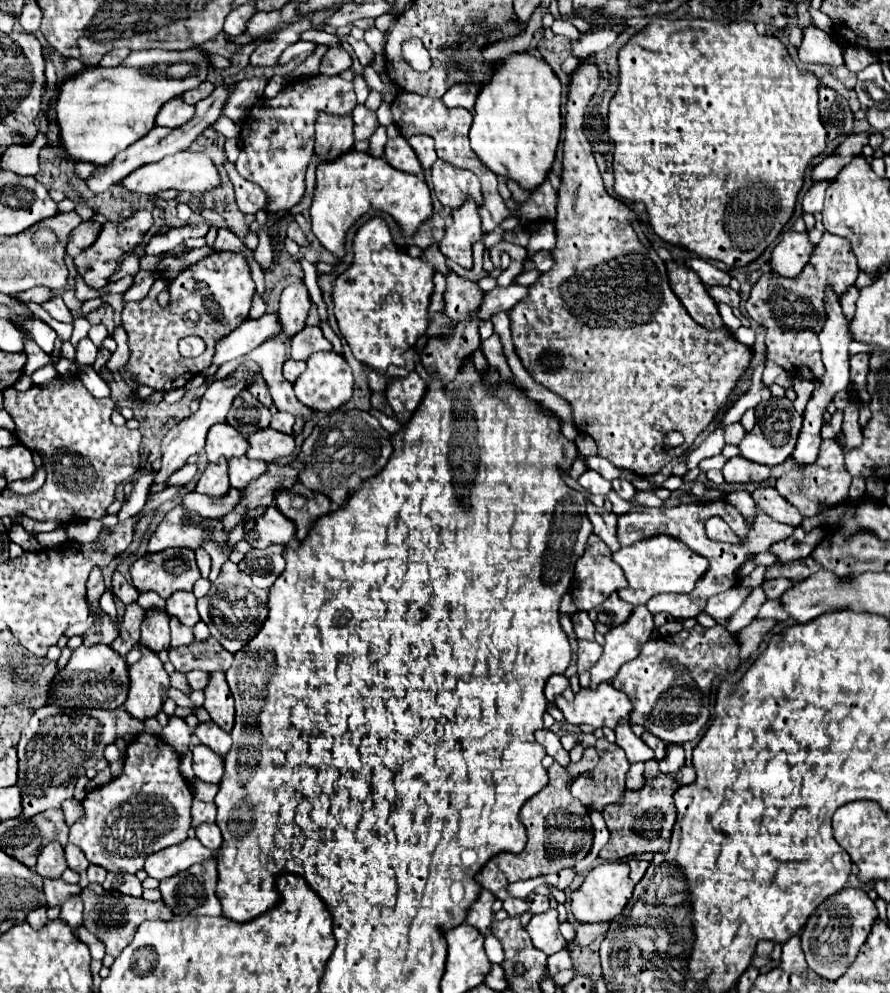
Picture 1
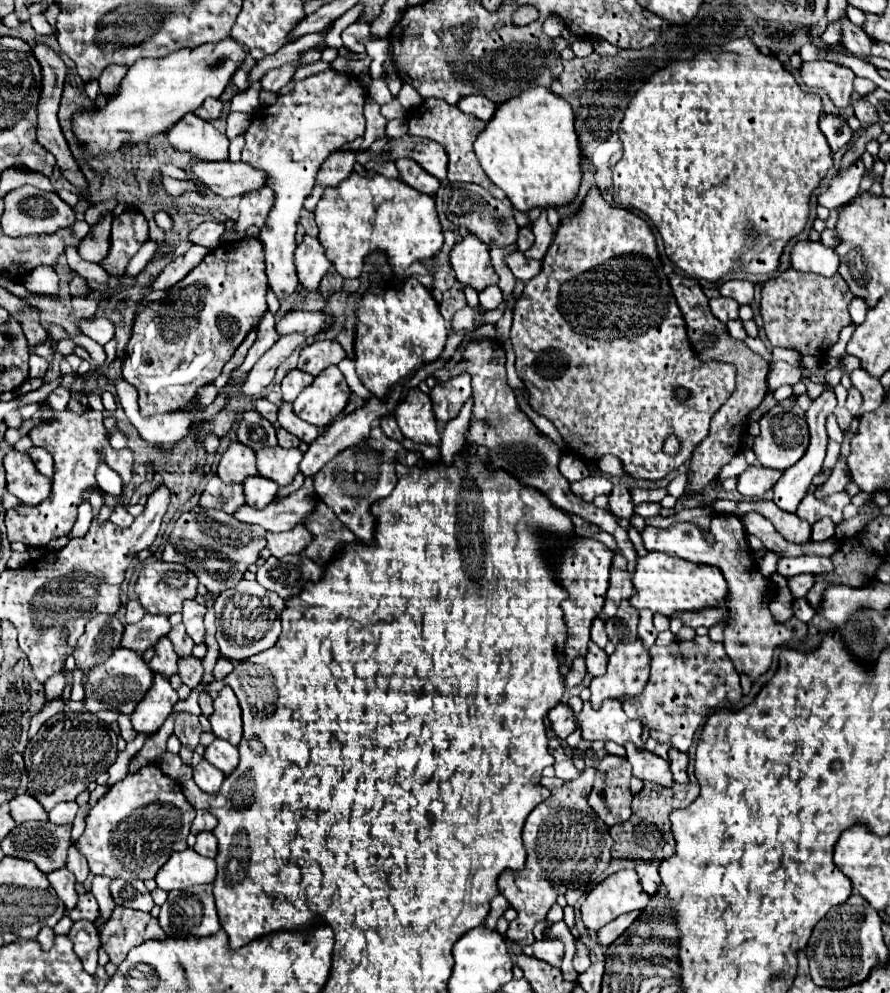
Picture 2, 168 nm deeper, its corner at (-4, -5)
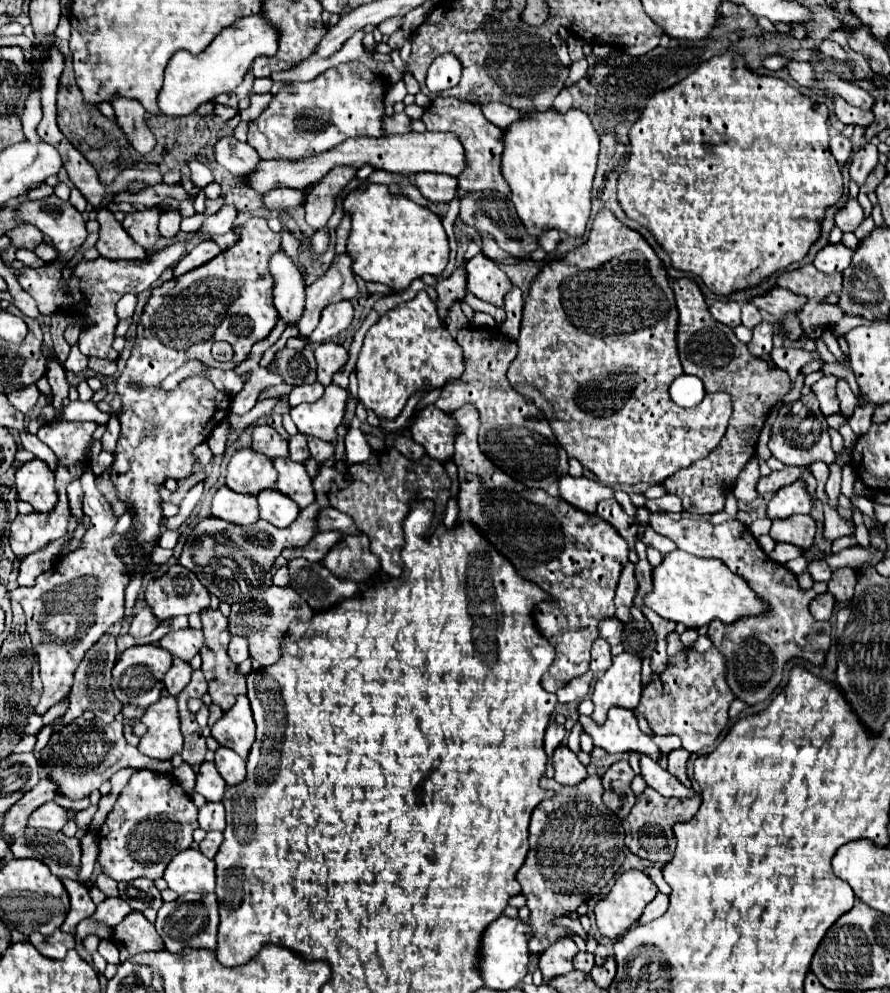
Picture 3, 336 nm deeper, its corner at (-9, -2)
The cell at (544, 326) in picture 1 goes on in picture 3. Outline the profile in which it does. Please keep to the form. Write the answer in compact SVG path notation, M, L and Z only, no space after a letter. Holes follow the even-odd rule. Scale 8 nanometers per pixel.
M603 209L599 211L599 215L593 221L589 239L585 245L577 247L575 251L571 251L565 259L561 261L553 261L547 263L543 267L543 271L537 275L537 279L531 285L529 297L525 301L523 307L523 321L521 321L521 335L517 339L519 345L519 353L513 359L509 371L507 371L507 379L511 383L511 387L515 391L519 391L521 395L533 399L533 403L545 413L553 433L557 435L561 447L565 447L567 455L577 459L585 469L589 469L597 481L605 483L605 485L615 485L615 483L663 483L667 477L675 475L679 469L685 469L689 465L693 465L693 461L703 459L709 453L709 437L711 437L711 451L719 445L719 441L723 439L725 431L727 431L727 421L731 417L731 397L729 393L709 393L699 405L695 405L693 409L683 409L679 405L675 405L669 397L669 385L673 383L675 377L681 375L681 361L679 361L679 353L677 353L677 343L675 343L675 333L677 333L677 307L675 307L675 297L673 297L673 289L669 287L667 281L667 271L663 267L663 263L659 261L659 257L655 255L655 251L649 247L649 243L633 229L621 225L615 215L611 215L611 211ZM621 373L631 373L637 381L629 393L621 393Z

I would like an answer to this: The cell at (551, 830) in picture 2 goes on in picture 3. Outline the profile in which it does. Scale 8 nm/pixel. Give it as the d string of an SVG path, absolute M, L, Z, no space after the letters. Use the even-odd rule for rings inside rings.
M597 775L587 777L583 783L575 787L561 787L555 779L541 779L541 787L553 789L553 797L547 801L541 801L531 815L529 825L529 853L523 863L523 867L517 871L517 881L523 887L523 895L527 897L527 907L531 911L529 925L535 931L535 937L529 941L531 953L541 955L549 945L553 945L561 937L571 937L571 931L565 927L553 925L555 917L567 917L571 911L575 911L583 901L599 895L603 887L615 877L617 869L625 861L625 829L621 825L621 819L609 811L609 807L603 803L603 785Z

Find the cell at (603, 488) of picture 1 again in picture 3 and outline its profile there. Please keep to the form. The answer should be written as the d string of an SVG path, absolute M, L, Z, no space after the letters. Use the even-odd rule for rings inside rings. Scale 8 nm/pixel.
M571 475L561 477L559 491L565 501L569 501L573 507L585 513L595 513L597 503L601 499L613 497L613 489L609 485L603 485L601 481L595 481L595 479L571 477Z

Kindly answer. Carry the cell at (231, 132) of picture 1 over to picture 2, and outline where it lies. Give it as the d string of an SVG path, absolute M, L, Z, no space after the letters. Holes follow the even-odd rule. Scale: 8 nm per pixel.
M260 81L251 85L248 91L240 92L230 102L231 110L247 110L247 113L252 114L260 107L259 93L262 89Z

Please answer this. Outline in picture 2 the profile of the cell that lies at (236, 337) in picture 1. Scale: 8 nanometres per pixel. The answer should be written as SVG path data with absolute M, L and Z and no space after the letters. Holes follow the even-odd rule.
M290 310L284 318L276 322L278 336L300 332L304 336L318 334L322 328L330 324L330 316L324 312L304 312L304 310Z

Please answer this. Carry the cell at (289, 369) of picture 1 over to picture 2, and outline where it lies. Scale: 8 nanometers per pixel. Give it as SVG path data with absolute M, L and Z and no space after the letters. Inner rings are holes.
M290 370L282 380L282 396L286 402L294 402L304 386L312 384L312 374L304 374L302 370Z

